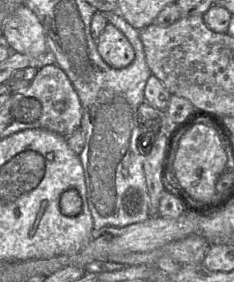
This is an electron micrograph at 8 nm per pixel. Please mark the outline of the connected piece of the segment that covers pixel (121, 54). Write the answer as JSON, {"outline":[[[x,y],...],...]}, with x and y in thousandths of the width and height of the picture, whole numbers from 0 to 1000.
{"outline":[[[462,82],[419,135],[415,174],[436,209],[487,245],[530,245],[577,209],[577,181],[543,131]]]}

